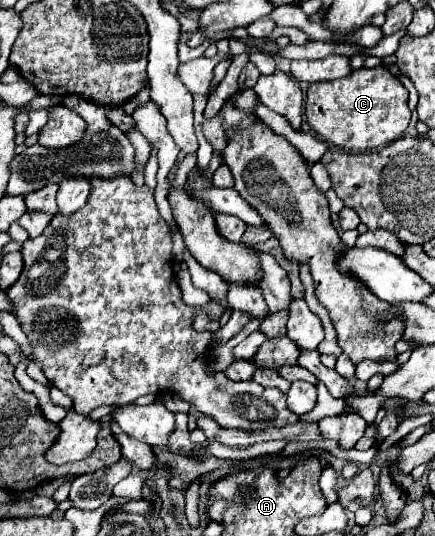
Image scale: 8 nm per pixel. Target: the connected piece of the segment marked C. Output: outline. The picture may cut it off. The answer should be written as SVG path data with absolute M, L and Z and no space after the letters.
M363 67L335 81L311 83L307 91L305 115L313 131L327 143L345 151L369 151L379 145L393 143L403 135L411 121L407 99L409 91L385 67Z

